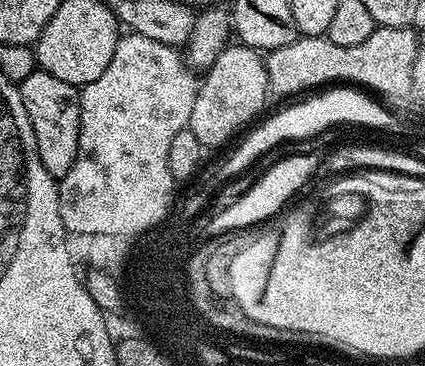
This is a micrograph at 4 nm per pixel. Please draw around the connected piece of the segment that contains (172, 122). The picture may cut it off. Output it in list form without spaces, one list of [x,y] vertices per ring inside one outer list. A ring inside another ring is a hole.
[[[131,32],[120,35],[117,46],[113,50],[113,58],[109,58],[109,66],[97,82],[89,82],[82,85],[79,93],[79,145],[77,146],[77,158],[73,166],[58,181],[59,186],[59,209],[61,210],[61,222],[68,232],[77,231],[80,234],[113,234],[123,235],[128,238],[138,237],[140,234],[158,229],[161,222],[167,216],[171,208],[171,199],[175,196],[177,181],[175,175],[169,170],[169,145],[173,138],[182,128],[188,127],[193,114],[193,102],[199,93],[200,81],[195,80],[196,73],[187,67],[178,47],[165,42],[153,42],[153,38],[145,38],[141,34]]]

